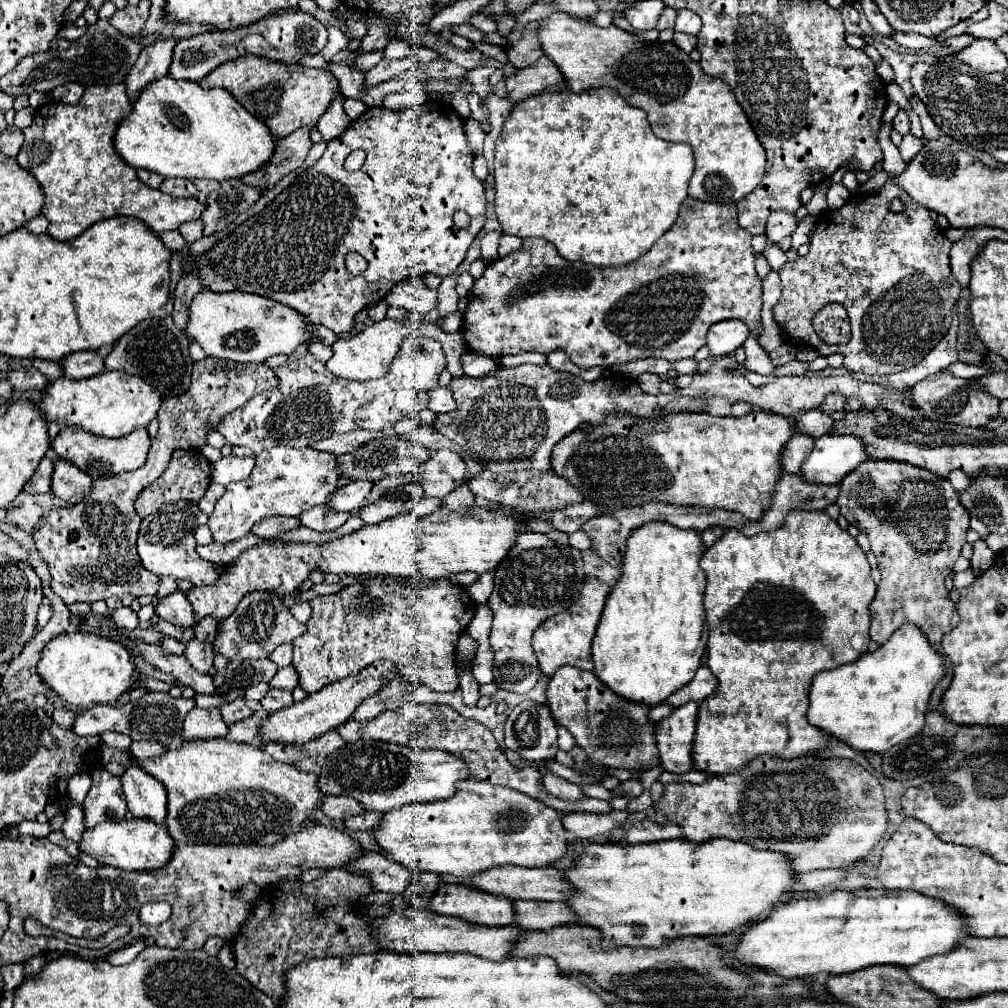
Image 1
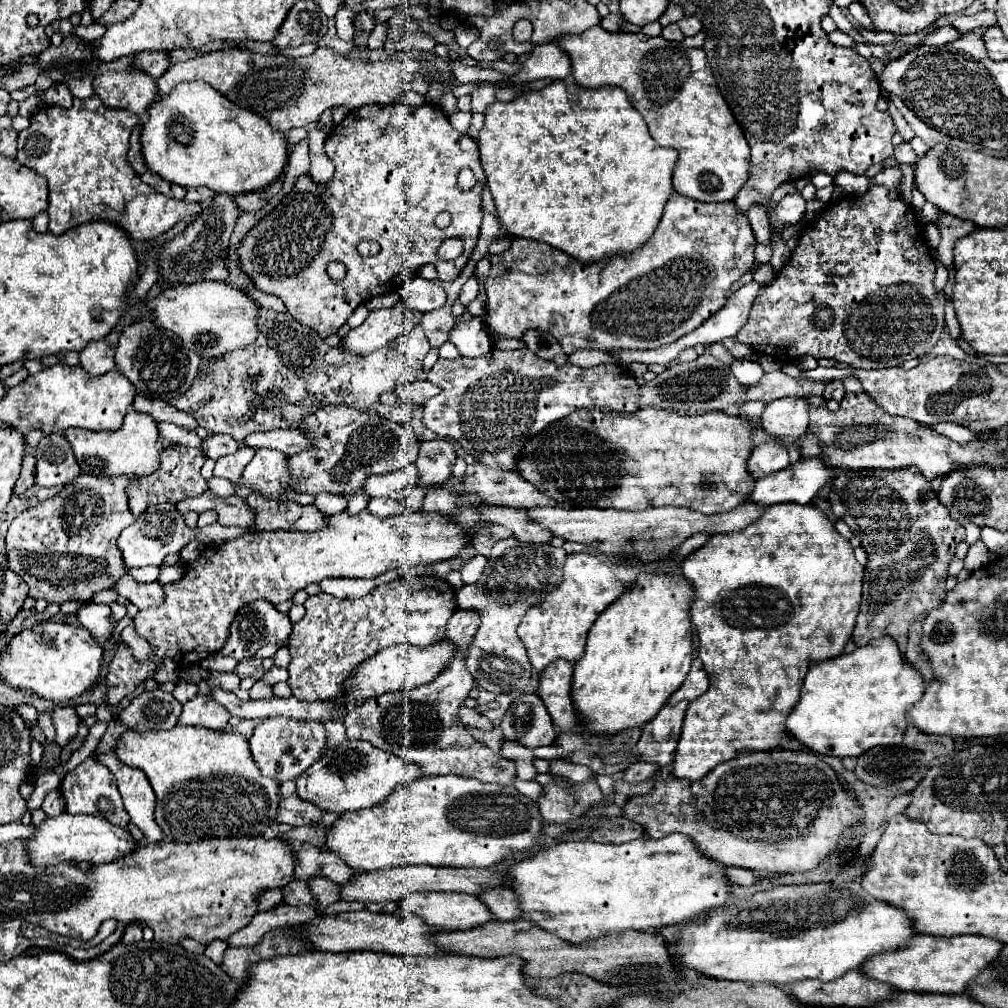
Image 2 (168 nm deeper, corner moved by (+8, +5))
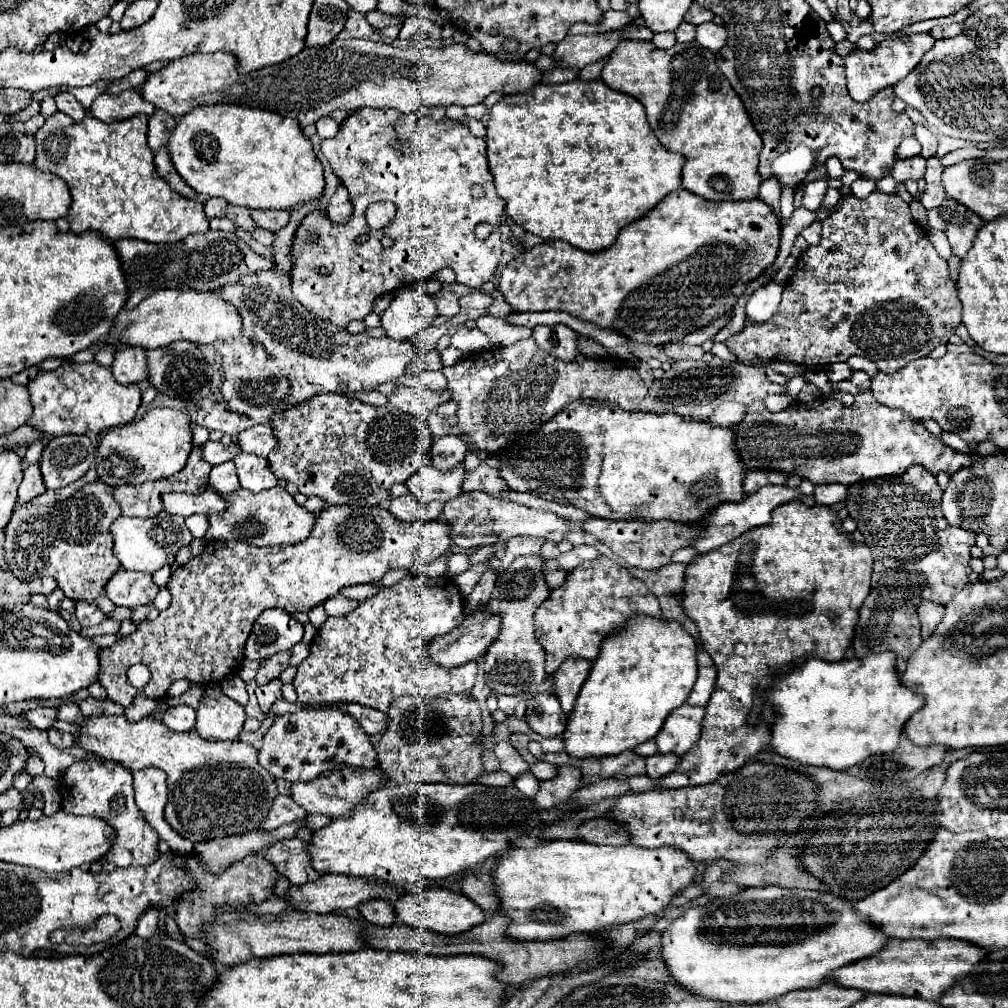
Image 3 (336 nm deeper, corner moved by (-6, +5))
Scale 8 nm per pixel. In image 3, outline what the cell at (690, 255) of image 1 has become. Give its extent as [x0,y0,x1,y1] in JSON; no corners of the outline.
[500,188,782,346]

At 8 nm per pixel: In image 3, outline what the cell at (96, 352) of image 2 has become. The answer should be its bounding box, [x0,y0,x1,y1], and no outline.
[112,348,148,384]

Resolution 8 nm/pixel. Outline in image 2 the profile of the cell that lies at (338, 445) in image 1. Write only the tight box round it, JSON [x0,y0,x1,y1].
[246,430,314,456]

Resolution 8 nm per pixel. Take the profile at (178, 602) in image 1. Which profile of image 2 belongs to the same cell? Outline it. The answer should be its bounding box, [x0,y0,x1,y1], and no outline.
[116,574,164,610]

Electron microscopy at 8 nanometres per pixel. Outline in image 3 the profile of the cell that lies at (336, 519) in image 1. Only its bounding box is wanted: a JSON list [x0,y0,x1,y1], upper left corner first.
[206,486,316,546]

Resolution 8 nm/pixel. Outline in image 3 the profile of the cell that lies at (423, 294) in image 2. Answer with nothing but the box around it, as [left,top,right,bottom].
[460,292,492,310]

